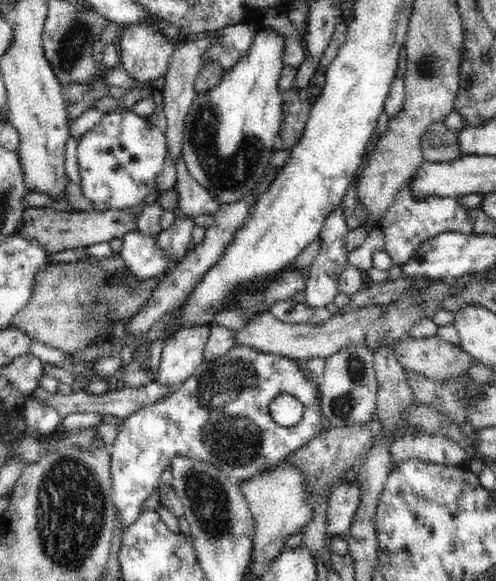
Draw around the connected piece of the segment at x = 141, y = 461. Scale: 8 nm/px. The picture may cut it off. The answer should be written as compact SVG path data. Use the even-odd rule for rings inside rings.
M235 345L224 356L202 361L200 366L172 394L144 405L123 420L111 452L112 498L123 532L139 517L144 500L158 490L160 474L179 454L192 460L213 464L232 482L248 480L254 474L280 464L286 456L308 444L322 432L321 386L308 378L294 359L278 354L254 350L249 346ZM280 395L294 395L303 404L303 414L298 424L285 429L274 422L270 403Z

